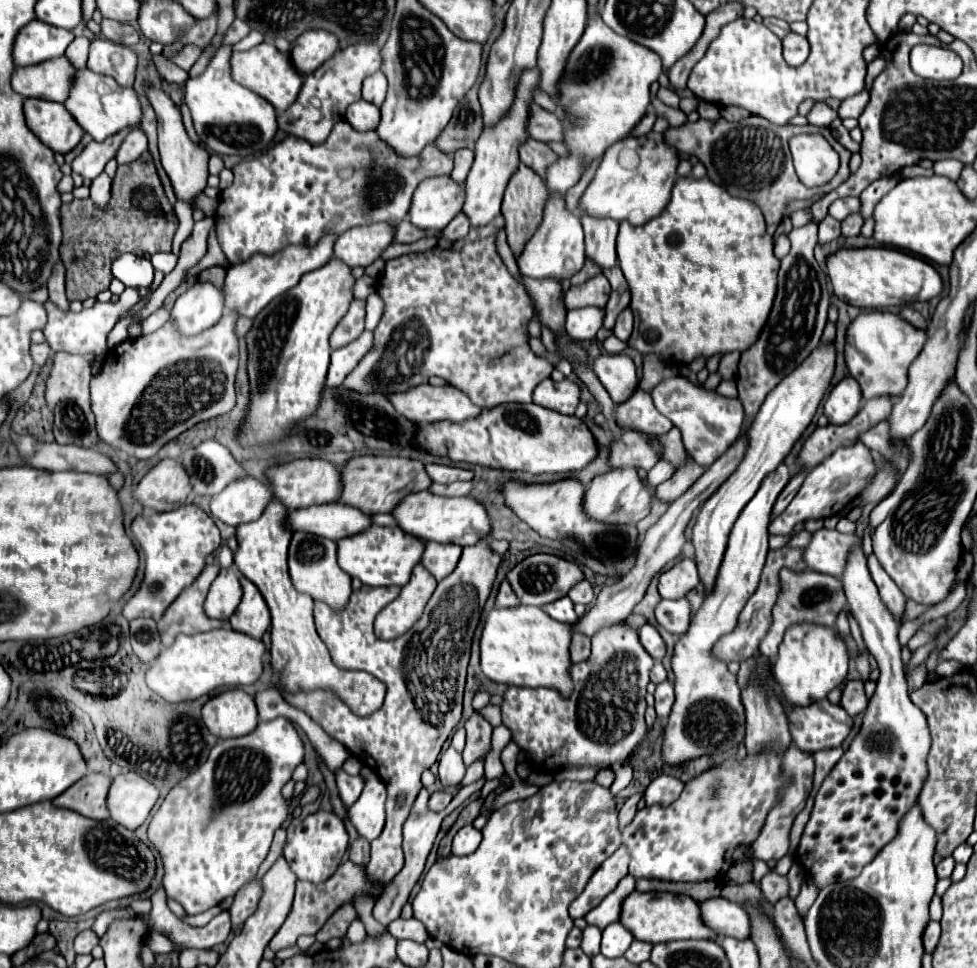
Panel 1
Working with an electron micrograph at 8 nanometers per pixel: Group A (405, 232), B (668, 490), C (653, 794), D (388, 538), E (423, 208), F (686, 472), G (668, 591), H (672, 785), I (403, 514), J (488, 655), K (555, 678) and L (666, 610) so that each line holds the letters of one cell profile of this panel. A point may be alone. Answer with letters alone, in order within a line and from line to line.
A
B F
C H
D
E
G
I
J K
L

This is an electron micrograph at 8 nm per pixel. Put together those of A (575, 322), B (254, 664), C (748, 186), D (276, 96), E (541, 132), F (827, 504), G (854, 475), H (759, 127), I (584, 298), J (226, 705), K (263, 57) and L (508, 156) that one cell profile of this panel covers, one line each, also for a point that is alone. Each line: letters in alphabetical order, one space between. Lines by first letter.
A
B
C H
D K
E
F G
I
J
L

